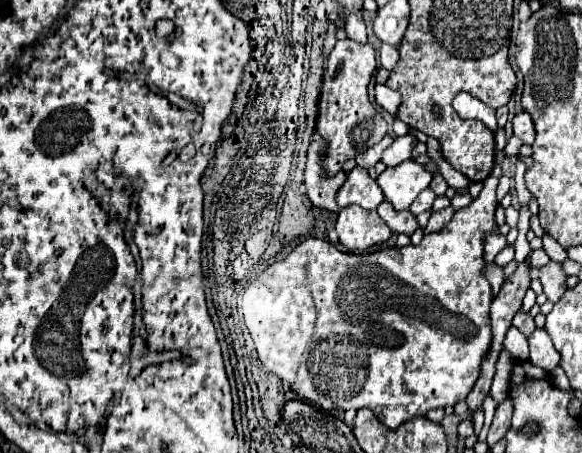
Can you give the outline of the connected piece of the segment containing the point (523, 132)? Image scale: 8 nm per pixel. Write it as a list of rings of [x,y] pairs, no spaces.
[[[525,111],[517,113],[513,117],[513,135],[519,137],[523,143],[531,145],[535,139],[535,131],[533,131],[533,121],[529,119],[529,115],[525,115]]]

